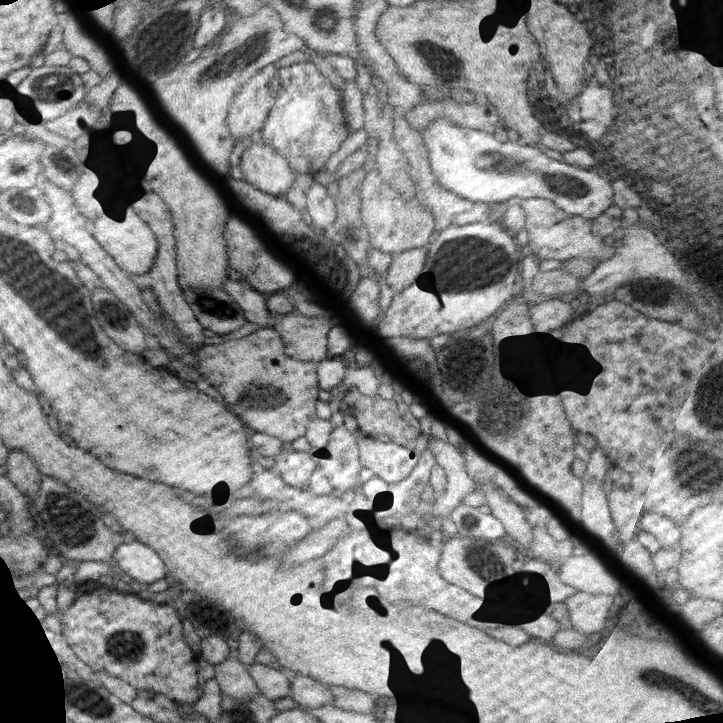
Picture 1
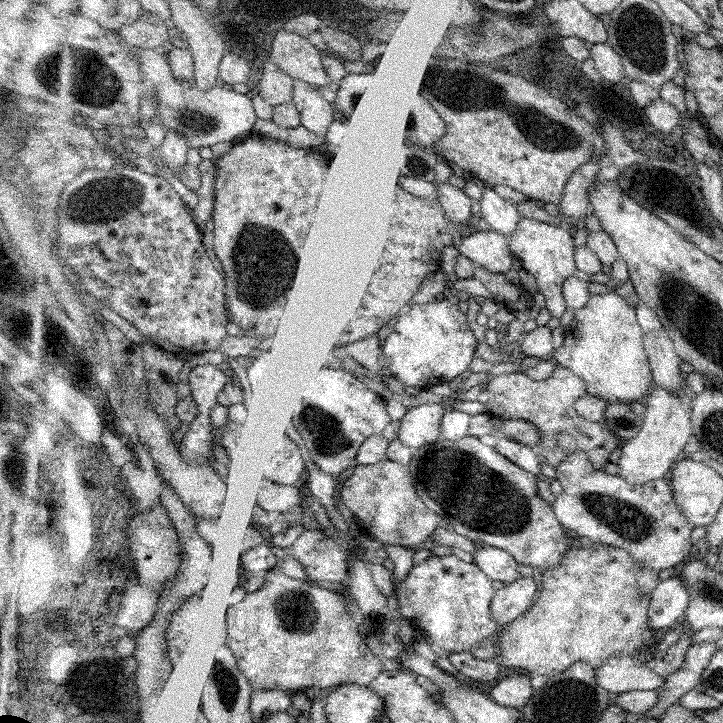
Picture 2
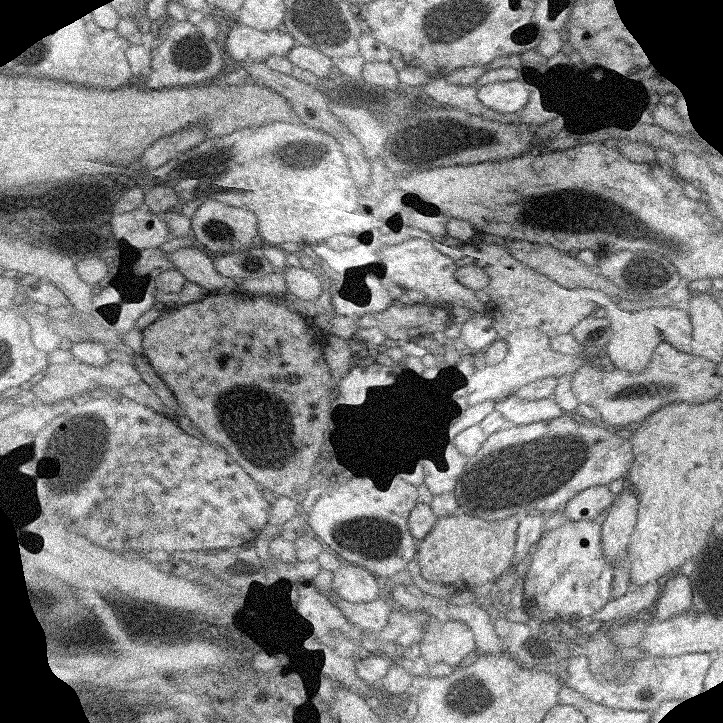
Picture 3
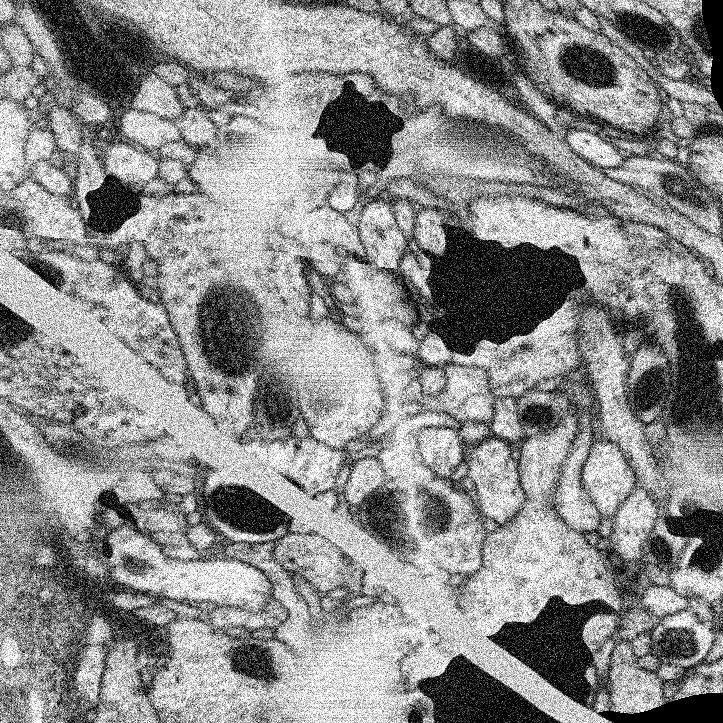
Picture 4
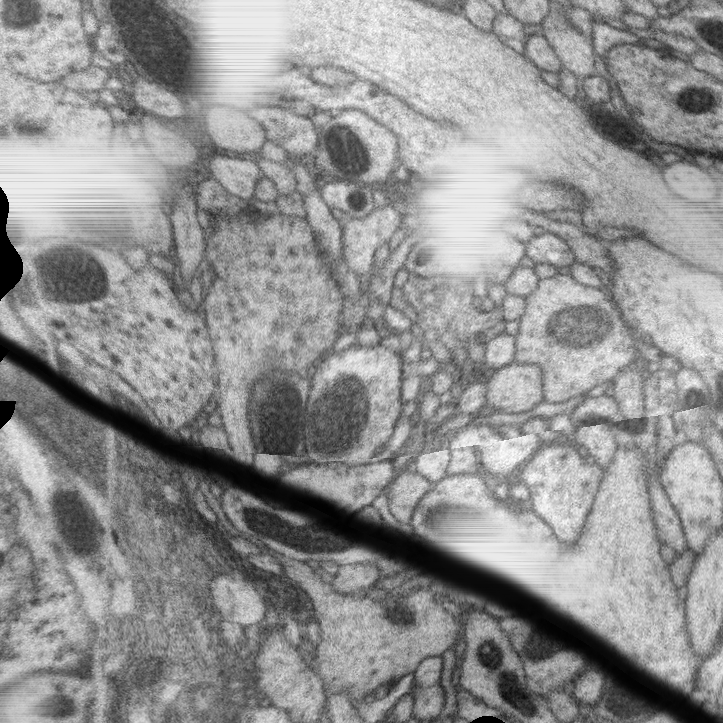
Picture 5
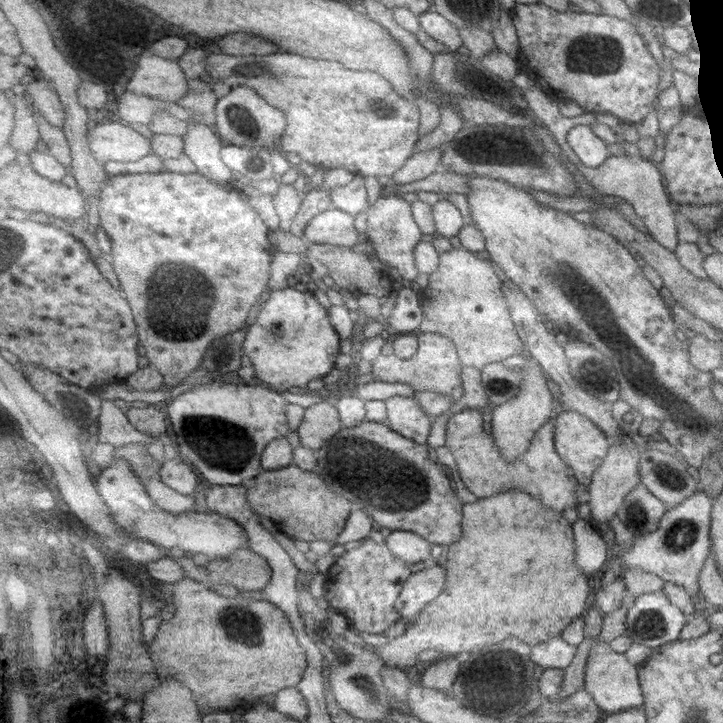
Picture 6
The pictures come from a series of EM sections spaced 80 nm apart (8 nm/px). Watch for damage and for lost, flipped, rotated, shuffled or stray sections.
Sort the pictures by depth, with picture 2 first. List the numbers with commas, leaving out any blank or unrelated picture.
2, 3, 6, 4, 1, 5

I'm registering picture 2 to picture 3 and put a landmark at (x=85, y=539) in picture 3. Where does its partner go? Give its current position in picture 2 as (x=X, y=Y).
(x=60, y=262)

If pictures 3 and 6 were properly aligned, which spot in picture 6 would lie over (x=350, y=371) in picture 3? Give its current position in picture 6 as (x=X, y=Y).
(x=286, y=287)

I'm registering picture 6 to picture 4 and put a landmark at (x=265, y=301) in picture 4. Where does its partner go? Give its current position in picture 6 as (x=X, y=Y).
(x=216, y=286)

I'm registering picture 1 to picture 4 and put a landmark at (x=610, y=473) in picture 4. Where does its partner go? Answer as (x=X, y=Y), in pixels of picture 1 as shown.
(x=124, y=245)

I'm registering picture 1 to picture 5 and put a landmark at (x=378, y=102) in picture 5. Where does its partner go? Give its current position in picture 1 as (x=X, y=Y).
(x=463, y=604)

